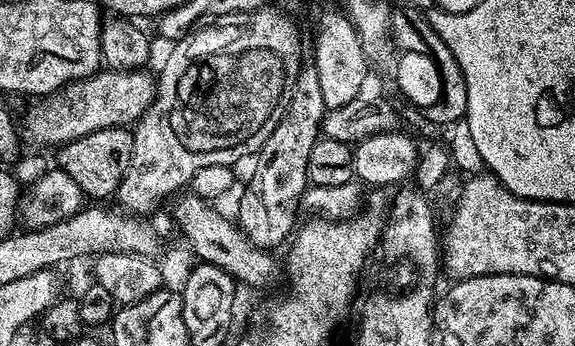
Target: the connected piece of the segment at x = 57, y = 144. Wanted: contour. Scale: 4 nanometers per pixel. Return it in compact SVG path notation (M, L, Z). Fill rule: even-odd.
M101 69L89 79L79 79L63 90L43 96L24 115L23 138L28 138L36 149L59 149L95 131L136 124L156 96L156 79L150 72L148 69Z

